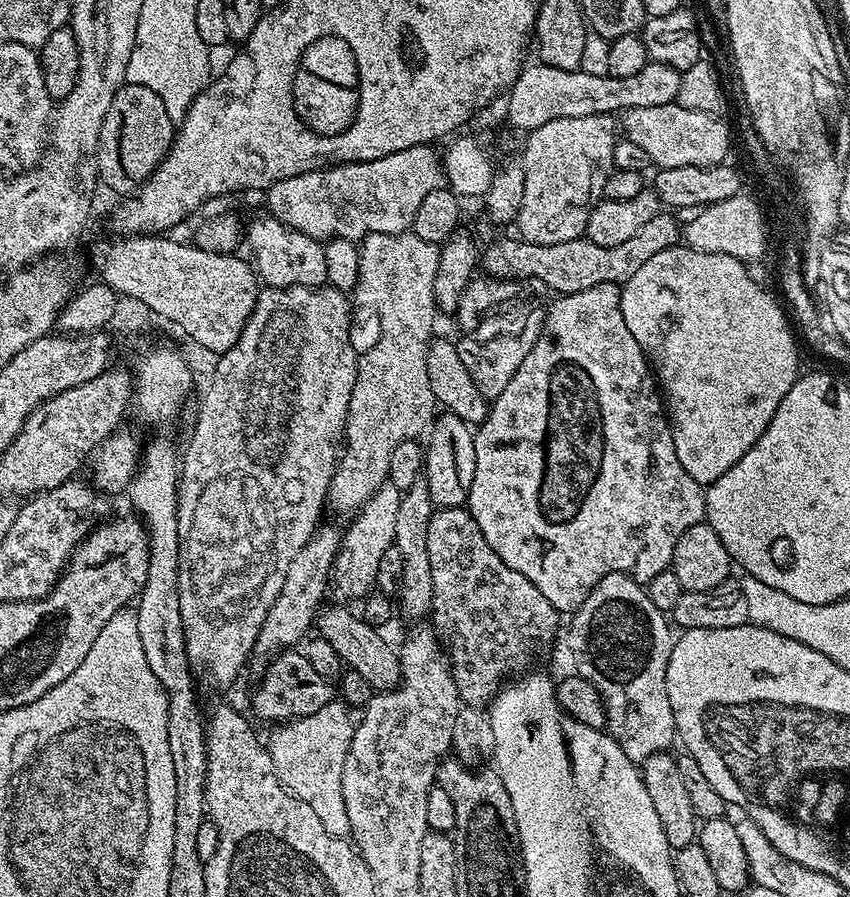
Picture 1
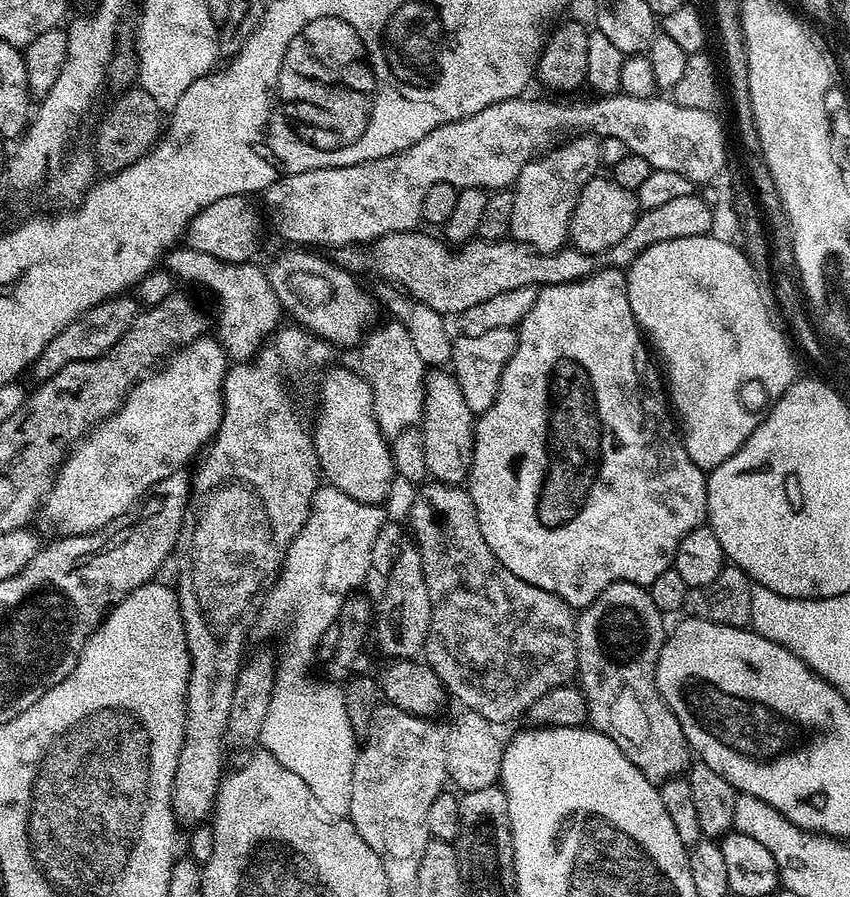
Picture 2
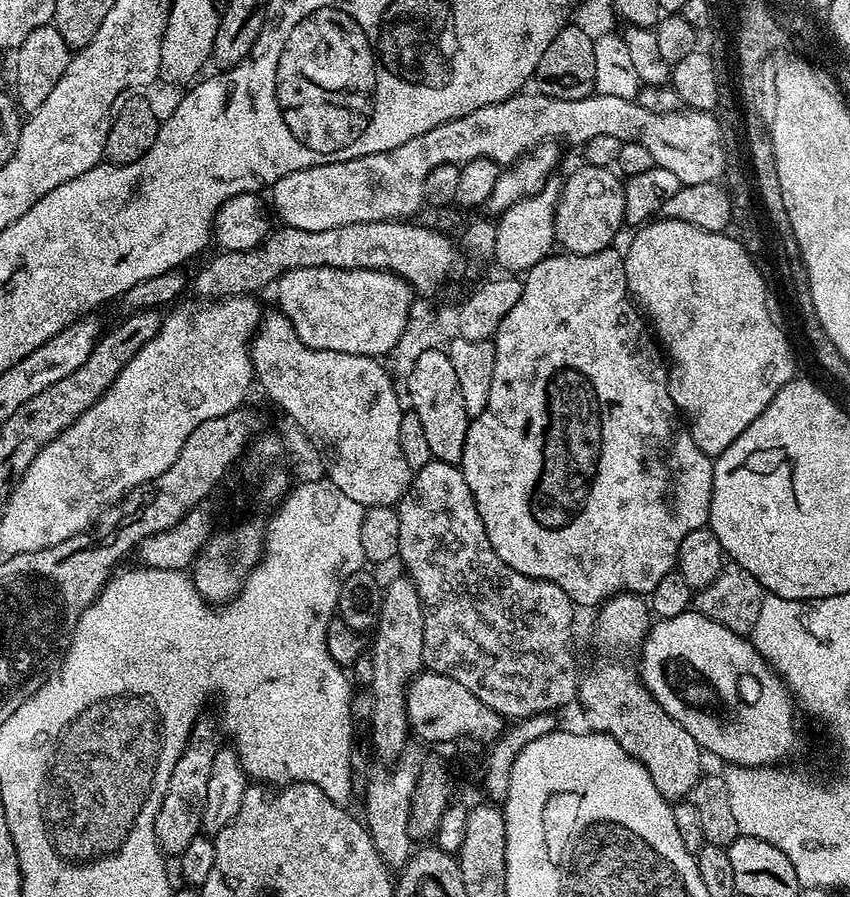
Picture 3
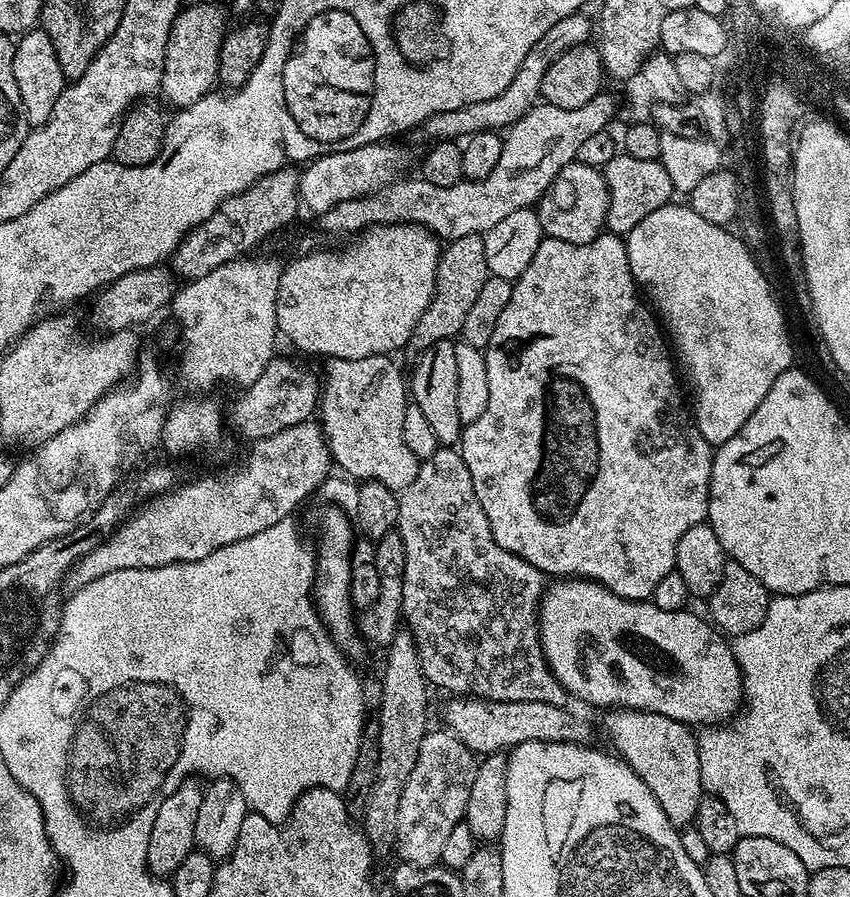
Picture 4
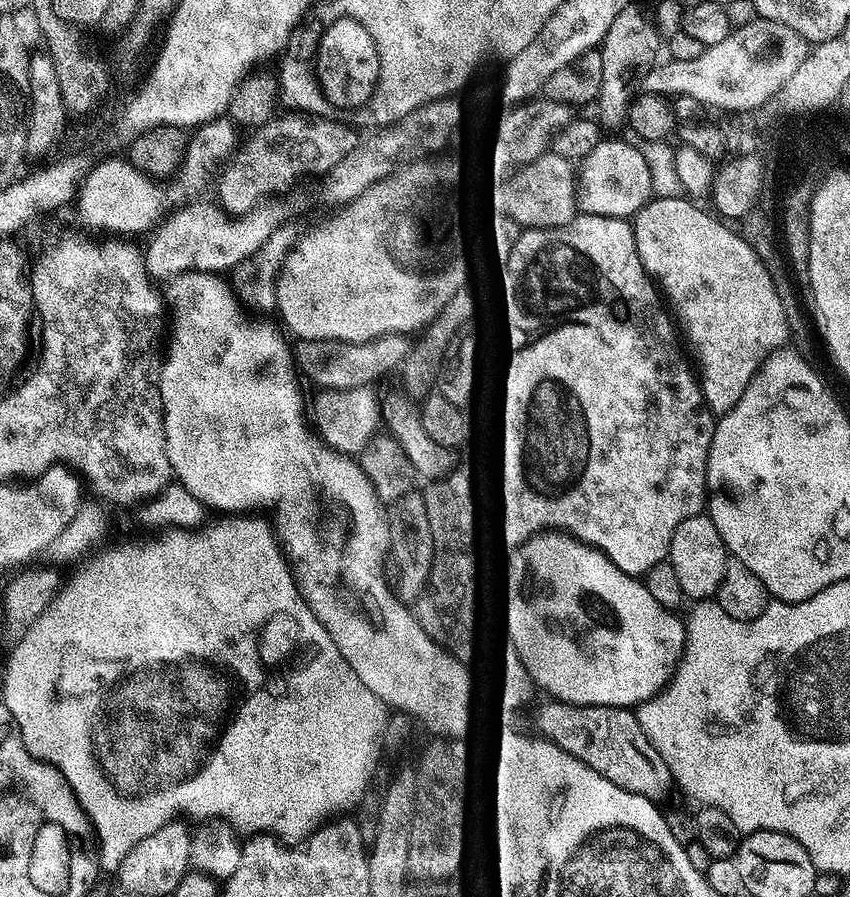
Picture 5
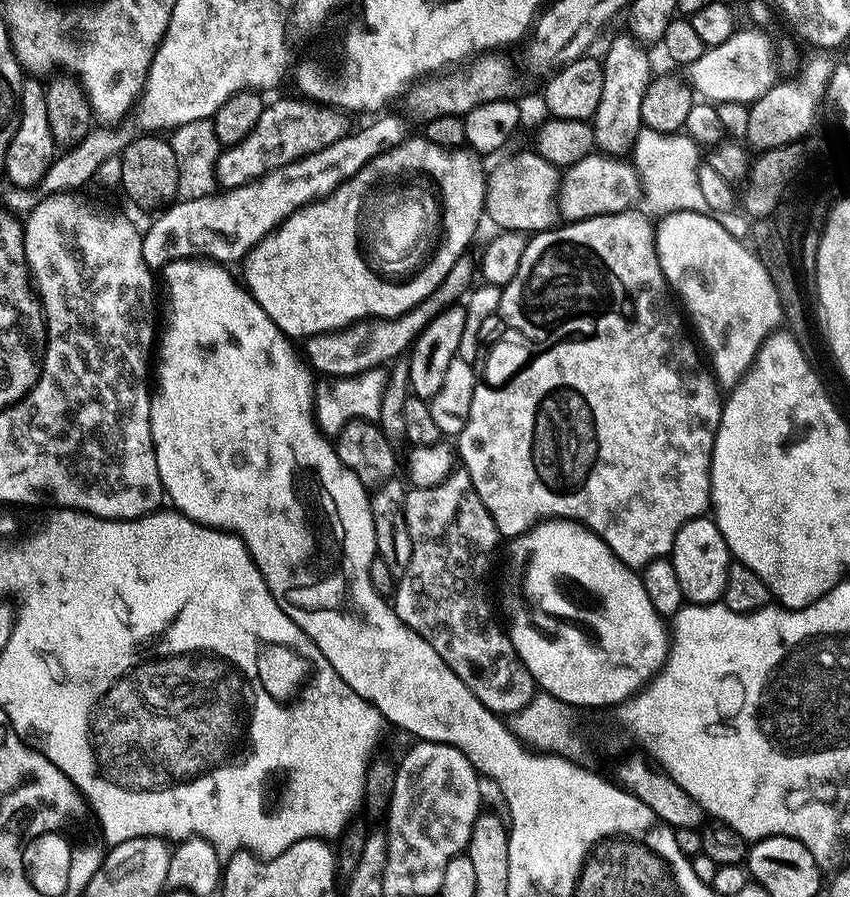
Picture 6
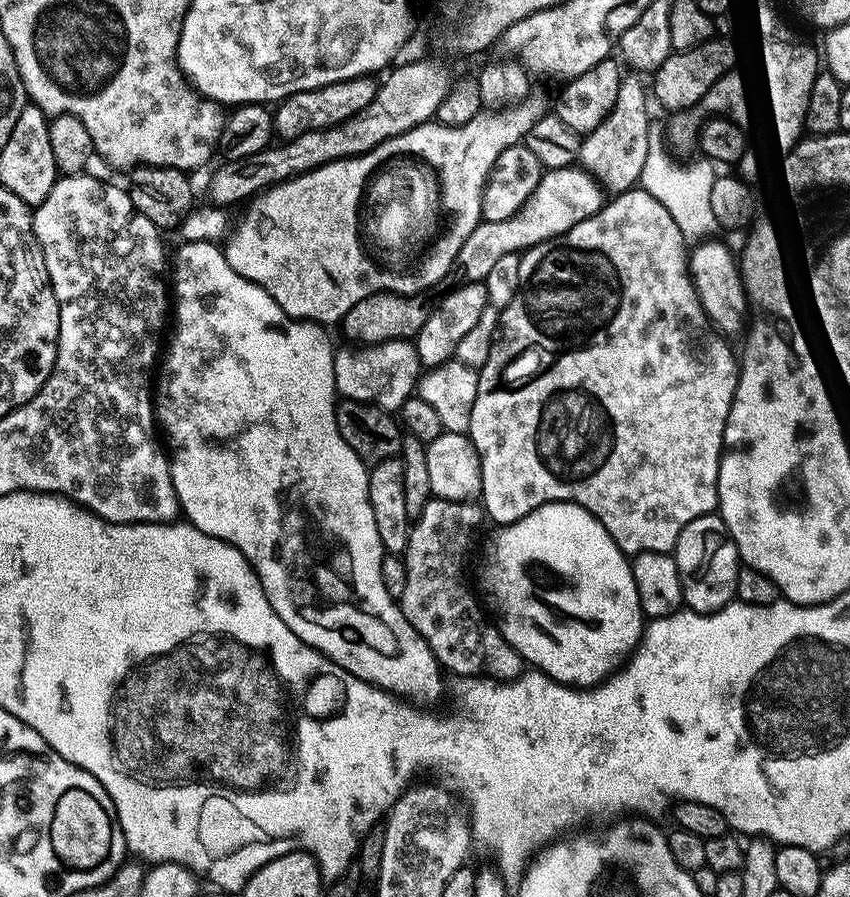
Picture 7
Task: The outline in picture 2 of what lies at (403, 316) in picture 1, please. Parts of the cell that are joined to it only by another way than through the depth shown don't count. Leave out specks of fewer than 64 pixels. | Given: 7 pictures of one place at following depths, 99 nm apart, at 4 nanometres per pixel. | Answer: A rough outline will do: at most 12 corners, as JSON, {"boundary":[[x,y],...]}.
{"boundary":[[389,322],[359,345],[383,436],[417,427],[426,365]]}

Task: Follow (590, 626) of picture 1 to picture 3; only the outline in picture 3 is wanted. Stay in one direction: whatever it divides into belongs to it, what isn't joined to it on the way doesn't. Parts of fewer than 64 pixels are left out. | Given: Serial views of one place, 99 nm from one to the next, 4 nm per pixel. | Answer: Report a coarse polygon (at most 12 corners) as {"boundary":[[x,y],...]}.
{"boundary":[[643,595],[599,605],[612,656],[580,678],[578,705],[669,802],[691,797],[702,749],[618,657],[650,627]]}

